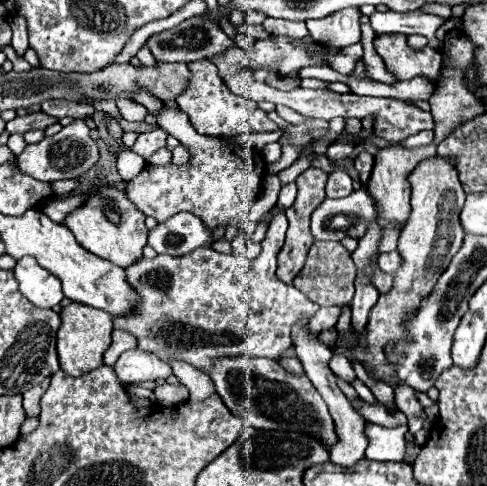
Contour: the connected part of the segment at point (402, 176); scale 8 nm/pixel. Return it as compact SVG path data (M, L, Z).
M388 144L386 148L382 148L376 154L376 168L372 170L372 176L368 180L368 192L376 204L376 212L378 212L378 220L384 226L394 226L396 230L402 230L404 224L408 222L408 216L412 212L410 208L410 184L408 184L408 174L412 172L412 168L428 158L436 154L436 144L424 146L424 148L406 148L402 144Z

